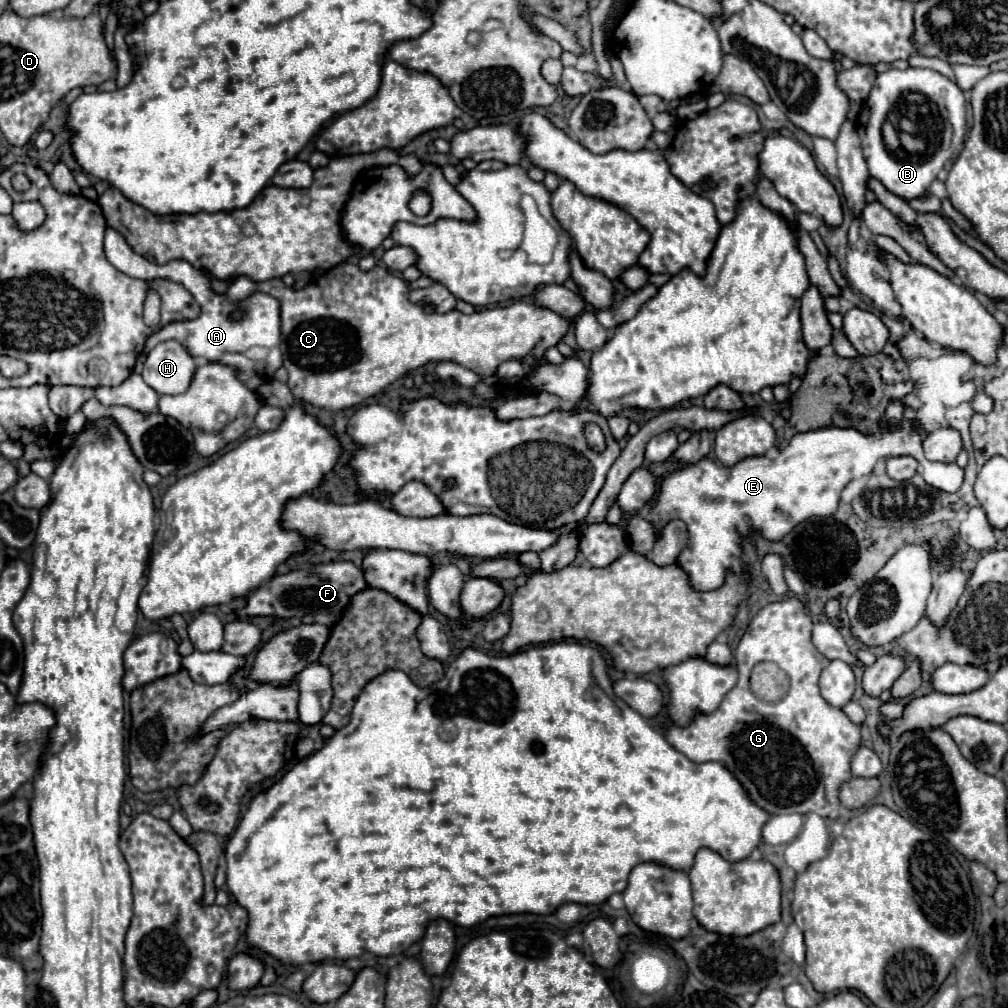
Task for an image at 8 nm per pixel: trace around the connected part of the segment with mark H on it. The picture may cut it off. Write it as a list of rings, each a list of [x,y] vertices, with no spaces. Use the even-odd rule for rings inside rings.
[[[176,340],[160,342],[146,358],[142,378],[162,394],[180,394],[188,388],[194,374],[194,360]]]

